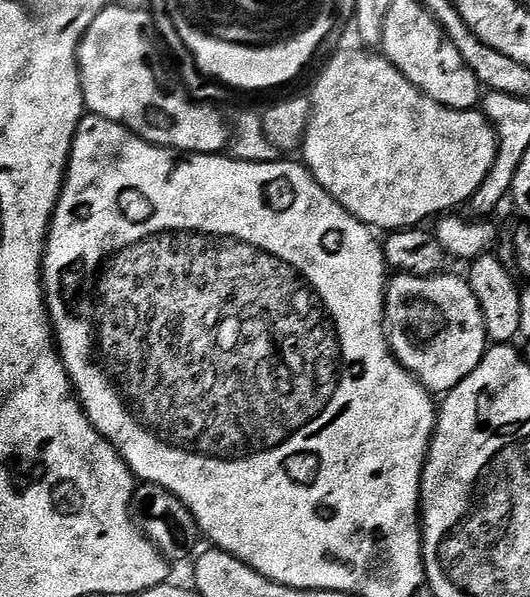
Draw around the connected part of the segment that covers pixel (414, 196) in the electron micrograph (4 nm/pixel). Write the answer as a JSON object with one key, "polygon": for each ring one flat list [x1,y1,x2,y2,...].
{"polygon":[[359,49,360,51,342,51,326,68,322,71,322,76,318,79,318,84,314,87,314,95,309,96,310,100,310,123,306,127,306,135,302,139,300,148,301,162,307,171,320,184,320,186,333,197,349,215,355,215,361,223,366,224,371,229,383,227,383,232,393,233,401,231,417,215,422,215,427,221,441,216,443,213,453,212,454,207,469,204,476,189,484,181,496,161,498,152,498,137,494,134,494,128,490,126,481,110,471,109,469,111,457,111,451,107,440,105,432,97,425,95,404,73,395,69,394,64,386,58,385,54,375,53,370,49]]}

